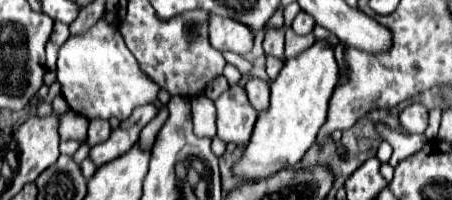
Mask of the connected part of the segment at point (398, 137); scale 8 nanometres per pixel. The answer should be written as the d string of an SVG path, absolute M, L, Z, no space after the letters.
M377 124L377 130L393 146L393 155L389 160L392 167L396 167L401 160L411 156L419 148L423 148L423 144L427 140L423 134L403 134L403 132L389 130L385 124Z

